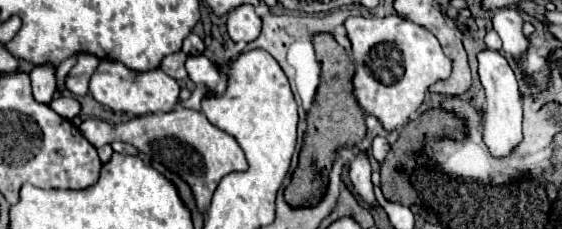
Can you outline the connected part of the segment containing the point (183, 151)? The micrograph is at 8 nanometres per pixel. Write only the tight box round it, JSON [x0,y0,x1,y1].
[79,107,247,209]

